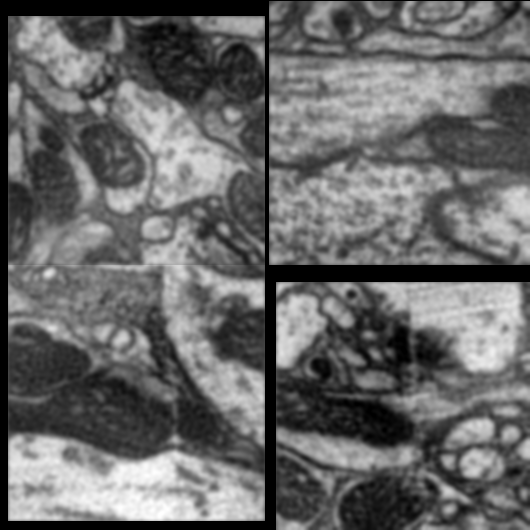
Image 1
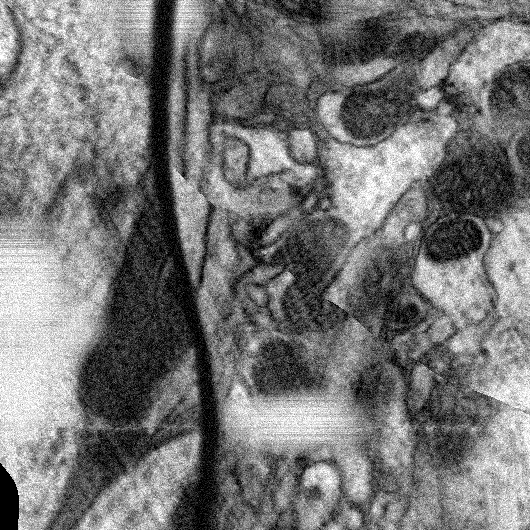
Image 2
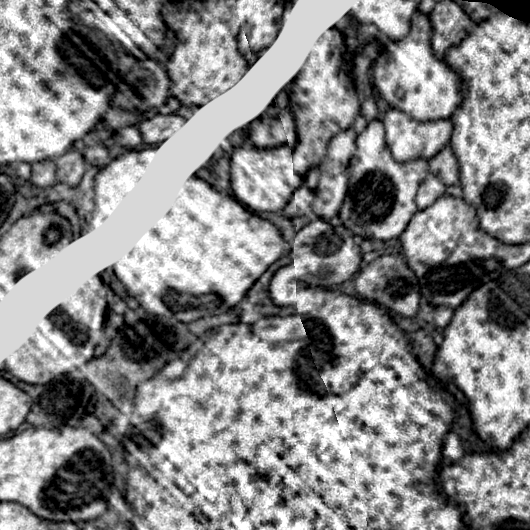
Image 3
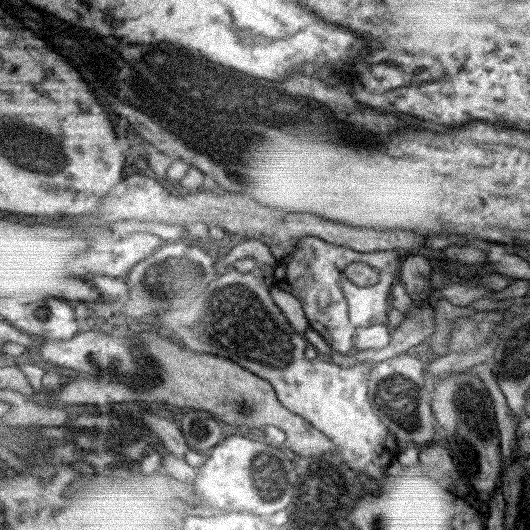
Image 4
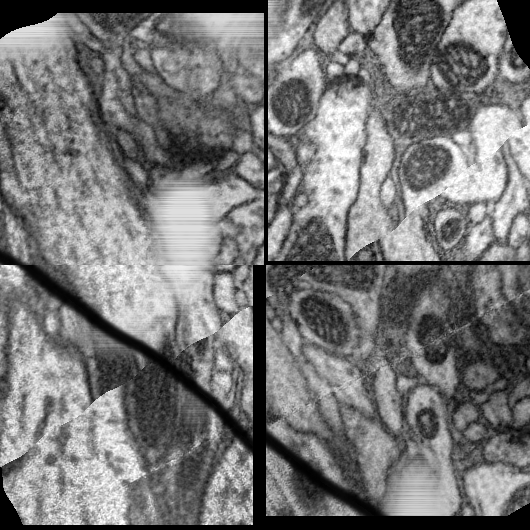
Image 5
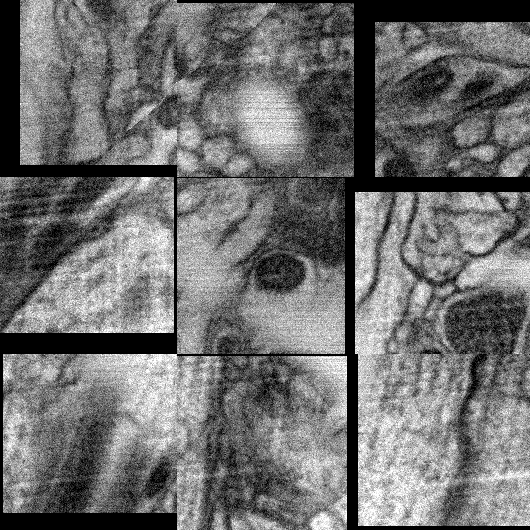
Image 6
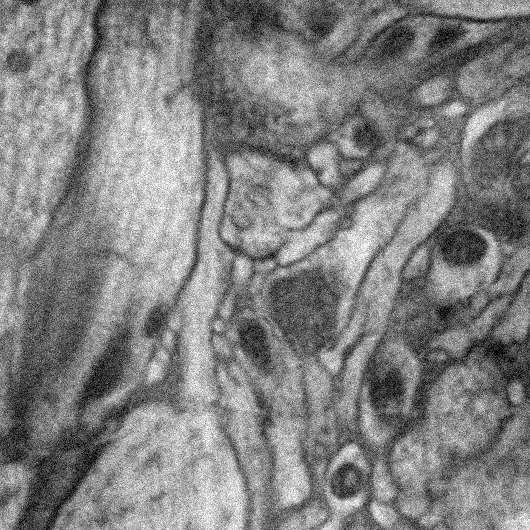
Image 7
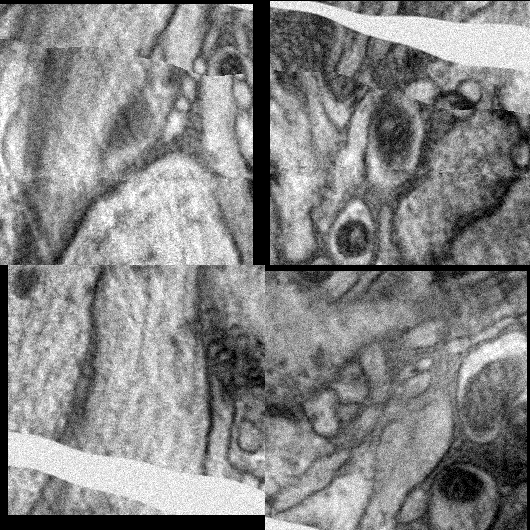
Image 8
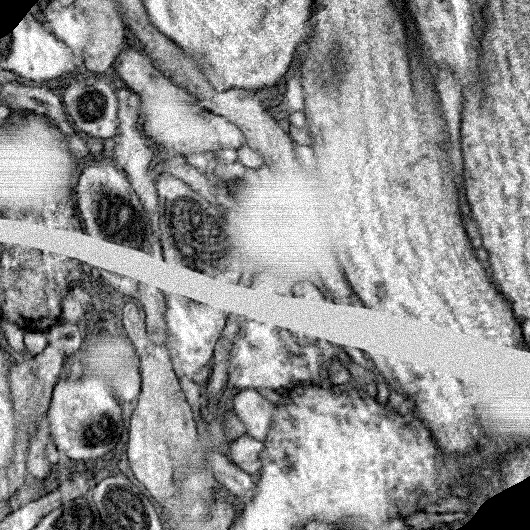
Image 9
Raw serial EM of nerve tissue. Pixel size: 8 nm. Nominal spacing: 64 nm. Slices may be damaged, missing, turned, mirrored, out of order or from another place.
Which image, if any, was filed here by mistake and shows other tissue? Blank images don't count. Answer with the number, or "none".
3

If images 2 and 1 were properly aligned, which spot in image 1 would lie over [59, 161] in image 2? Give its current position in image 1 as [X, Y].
[440, 250]

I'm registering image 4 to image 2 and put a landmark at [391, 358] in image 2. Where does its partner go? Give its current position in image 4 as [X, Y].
[174, 392]

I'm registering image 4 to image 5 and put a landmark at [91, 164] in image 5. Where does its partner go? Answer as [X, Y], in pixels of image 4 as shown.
[460, 208]

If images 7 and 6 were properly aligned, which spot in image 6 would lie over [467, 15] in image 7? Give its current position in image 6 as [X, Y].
[507, 59]

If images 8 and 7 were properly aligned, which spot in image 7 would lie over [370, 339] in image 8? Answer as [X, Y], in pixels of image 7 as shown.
[374, 96]

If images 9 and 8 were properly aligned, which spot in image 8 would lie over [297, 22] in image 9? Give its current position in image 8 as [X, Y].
[130, 185]

